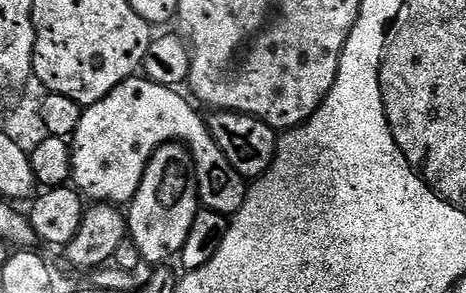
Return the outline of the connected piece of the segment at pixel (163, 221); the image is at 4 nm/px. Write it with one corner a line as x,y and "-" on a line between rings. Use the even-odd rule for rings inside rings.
179,142
157,146
152,159
146,164
138,192
126,210
130,240
138,248
141,259
148,264
164,264
168,262
167,258
175,259
186,244
186,236
190,236
190,224
194,224
194,216
201,206
200,188
196,185
196,168
192,164
191,152

